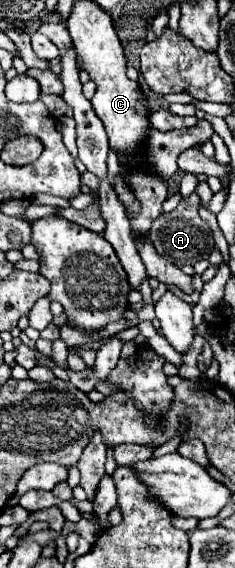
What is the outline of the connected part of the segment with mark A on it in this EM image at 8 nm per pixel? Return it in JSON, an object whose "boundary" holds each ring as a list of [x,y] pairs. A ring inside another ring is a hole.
{"boundary":[[[194,192],[194,194],[190,194],[190,198],[180,200],[180,204],[178,204],[178,208],[174,212],[162,214],[154,222],[154,228],[150,232],[150,242],[156,248],[156,252],[160,256],[164,256],[166,260],[170,260],[172,264],[176,264],[176,266],[184,266],[184,264],[194,266],[198,260],[208,260],[210,252],[214,250],[212,230],[200,218],[198,206],[200,206],[200,196]]]}

